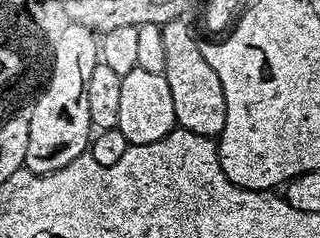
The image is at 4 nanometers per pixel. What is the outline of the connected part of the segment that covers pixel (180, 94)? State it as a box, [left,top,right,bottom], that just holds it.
[161,20,226,139]

